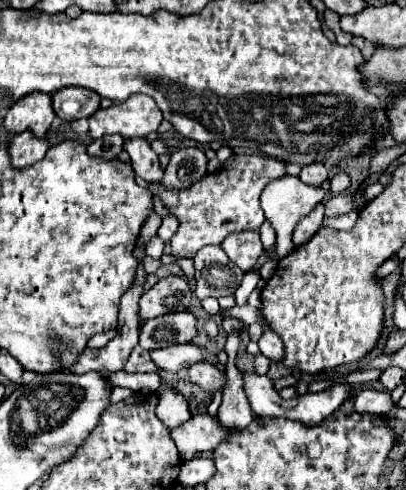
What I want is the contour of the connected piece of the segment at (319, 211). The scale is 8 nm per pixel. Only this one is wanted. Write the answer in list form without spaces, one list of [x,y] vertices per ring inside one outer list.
[[[319,203],[309,215],[299,221],[298,226],[300,225],[300,238],[293,238],[295,247],[307,242],[320,229],[324,213],[325,206],[323,203]]]

